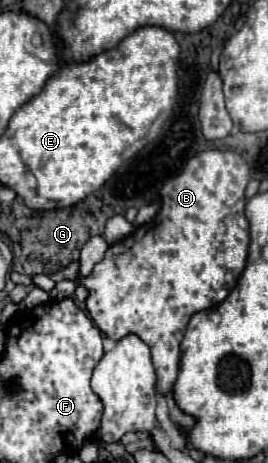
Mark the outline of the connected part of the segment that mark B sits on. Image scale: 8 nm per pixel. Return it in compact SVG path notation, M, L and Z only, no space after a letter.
M211 149L211 151L201 151L197 153L195 157L191 157L191 161L185 165L185 169L173 177L171 181L167 181L161 191L159 191L159 199L161 199L161 209L157 213L157 217L153 219L153 223L147 227L141 225L137 227L129 237L125 237L123 241L111 245L103 257L101 263L95 265L95 269L91 271L89 277L81 279L79 285L85 285L89 289L89 297L87 297L87 311L91 315L91 319L95 321L95 325L107 335L111 337L113 341L119 341L119 337L125 337L127 333L135 333L139 335L149 347L151 347L151 355L153 355L153 365L155 365L155 371L157 371L157 385L161 389L161 393L167 397L167 403L169 403L169 413L171 413L171 421L179 427L181 435L185 435L185 431L193 425L193 417L185 415L173 401L173 395L171 395L171 389L173 389L173 383L177 379L177 369L179 369L179 355L181 355L181 341L183 341L183 335L185 335L185 329L187 329L187 323L191 319L191 315L199 313L199 311L205 311L217 303L221 303L229 293L231 289L235 287L243 267L245 267L245 261L247 261L247 253L249 253L249 223L245 219L245 187L249 183L249 169L247 169L247 163L243 161L241 155L237 155L235 151L219 151L219 149Z

